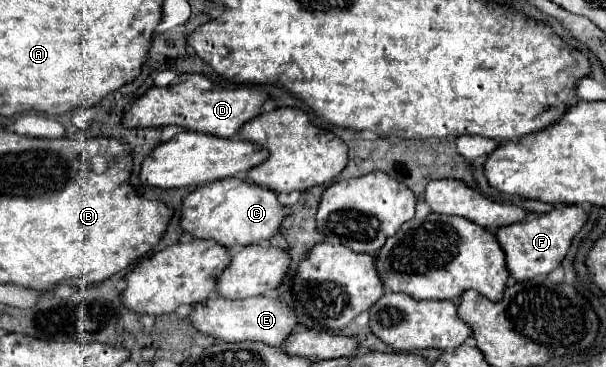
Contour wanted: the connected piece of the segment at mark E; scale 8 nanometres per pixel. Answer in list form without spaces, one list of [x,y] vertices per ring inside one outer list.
[[[213,291],[206,301],[196,303],[188,315],[192,327],[216,341],[264,341],[268,345],[282,345],[296,325],[296,315],[288,305],[274,297],[248,297],[248,299],[224,299]]]

